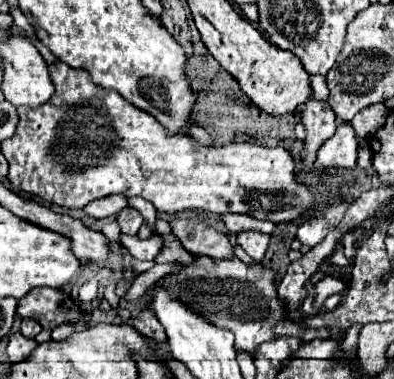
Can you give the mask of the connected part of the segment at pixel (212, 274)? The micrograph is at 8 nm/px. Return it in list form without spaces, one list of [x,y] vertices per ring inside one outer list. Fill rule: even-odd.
[[[205,255],[195,257],[193,265],[185,265],[181,271],[173,271],[163,277],[163,283],[171,295],[177,295],[183,303],[193,307],[197,313],[205,315],[217,327],[229,329],[235,335],[235,349],[245,349],[249,353],[263,341],[275,339],[279,335],[301,337],[303,341],[311,339],[329,339],[327,329],[307,329],[289,319],[285,319],[285,307],[277,299],[275,275],[263,265],[245,265],[241,259],[211,259]]]

